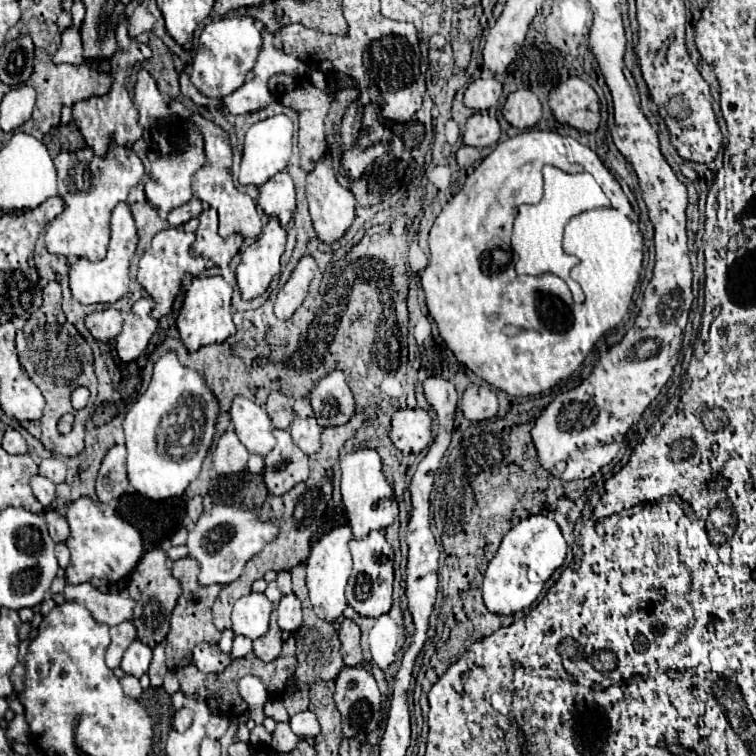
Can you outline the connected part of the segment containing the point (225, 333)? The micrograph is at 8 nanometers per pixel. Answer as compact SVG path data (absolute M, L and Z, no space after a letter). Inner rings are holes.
M198 275L198 277L190 277L186 283L188 283L186 297L176 319L176 329L180 333L184 347L188 349L188 353L194 353L204 345L224 343L230 335L236 333L236 327L232 323L232 313L230 313L232 287L220 275L216 277Z

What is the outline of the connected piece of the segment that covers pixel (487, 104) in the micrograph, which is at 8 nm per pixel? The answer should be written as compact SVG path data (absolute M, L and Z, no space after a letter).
M480 77L472 81L464 93L464 105L470 109L490 109L498 105L498 99L502 95L502 83L494 77Z

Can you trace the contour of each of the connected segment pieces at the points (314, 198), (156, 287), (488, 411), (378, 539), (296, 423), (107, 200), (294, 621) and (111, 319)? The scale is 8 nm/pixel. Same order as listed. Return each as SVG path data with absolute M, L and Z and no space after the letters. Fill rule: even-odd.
M324 153L316 161L316 167L306 175L306 195L308 195L310 215L312 215L312 223L314 223L318 239L322 239L324 243L338 241L350 229L350 225L354 221L354 205L356 205L356 201L354 201L352 191L342 187L336 181L330 153Z
M164 229L162 233L158 233L150 245L150 249L146 249L146 253L140 259L140 267L138 267L138 281L142 283L142 287L148 291L150 297L154 297L156 307L152 309L152 317L160 319L164 315L168 315L172 311L172 303L176 299L176 295L180 293L180 283L182 283L182 275L188 269L188 263L192 259L190 255L190 247L194 243L194 233L186 233L182 229Z
M470 385L462 395L462 413L470 421L482 421L497 416L498 397L489 386Z
M370 531L364 539L352 539L350 553L354 569L346 585L348 605L362 617L380 617L392 607L392 581L394 581L394 553L384 537L384 531Z
M294 417L294 421L290 423L290 435L292 435L292 441L306 453L306 455L312 455L312 453L318 453L320 449L320 427L316 423L314 417Z
M112 145L106 157L96 157L90 147L68 153L62 151L56 159L58 195L64 199L64 211L50 223L46 231L46 249L70 259L100 261L108 251L110 215L116 203L126 201L128 191L140 183L145 168L132 149Z
M286 595L278 603L278 627L282 631L296 631L302 625L302 607L296 595Z
M104 309L104 311L94 311L86 317L86 327L98 341L110 341L122 331L122 313L116 309Z

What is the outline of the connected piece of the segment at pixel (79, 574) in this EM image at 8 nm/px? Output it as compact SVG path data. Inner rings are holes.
M88 497L72 501L64 517L70 525L70 537L66 539L66 547L70 549L70 565L64 569L68 585L88 583L94 577L104 581L120 581L134 569L144 553L140 533L124 519L116 515L104 515Z

